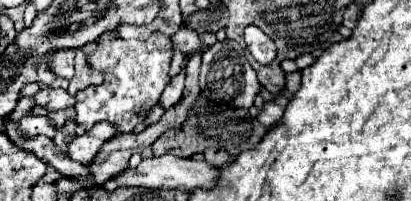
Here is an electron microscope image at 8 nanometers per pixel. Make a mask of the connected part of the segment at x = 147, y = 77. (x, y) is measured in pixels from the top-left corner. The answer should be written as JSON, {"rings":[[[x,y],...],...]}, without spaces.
{"rings":[[[116,31],[104,33],[98,39],[98,49],[88,55],[90,65],[104,73],[104,83],[98,87],[92,85],[76,95],[78,123],[90,129],[94,123],[110,121],[122,133],[130,133],[138,123],[146,119],[150,109],[160,101],[166,85],[170,83],[170,57],[172,39],[162,33],[152,33],[148,41],[122,41],[116,37]]]}

